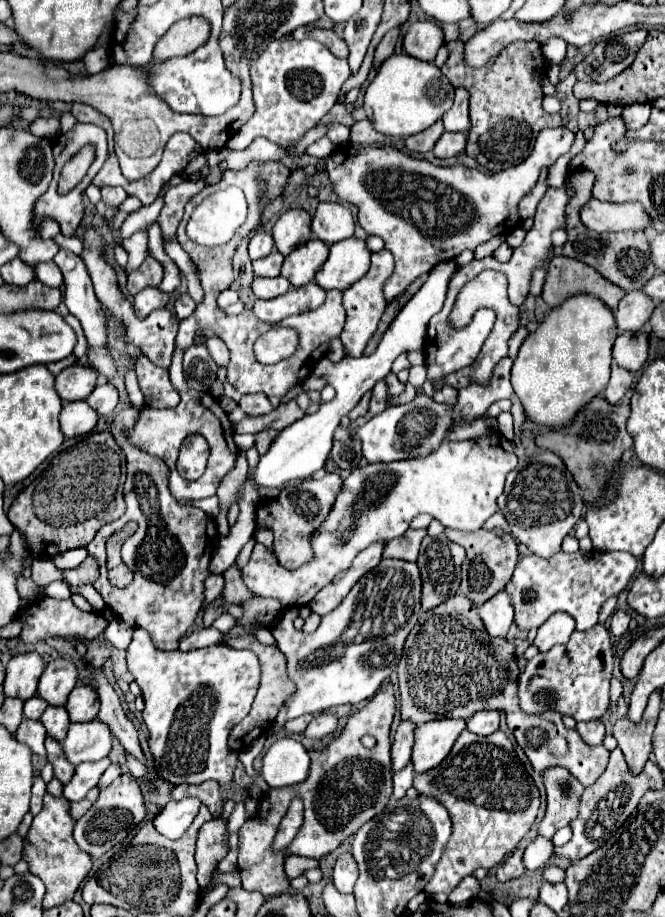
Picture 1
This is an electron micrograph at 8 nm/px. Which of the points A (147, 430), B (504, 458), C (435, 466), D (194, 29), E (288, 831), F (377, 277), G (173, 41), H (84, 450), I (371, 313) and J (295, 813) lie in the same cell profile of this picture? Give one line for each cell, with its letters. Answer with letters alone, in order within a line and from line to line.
A
B C
D G
E J
F I
H

